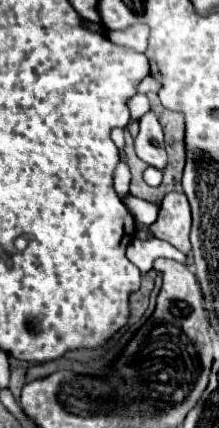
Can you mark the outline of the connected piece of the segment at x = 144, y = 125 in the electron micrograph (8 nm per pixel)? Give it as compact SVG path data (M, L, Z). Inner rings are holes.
M147 113L139 121L139 135L134 140L137 156L155 169L167 167L167 153L163 145L163 129L153 113Z

